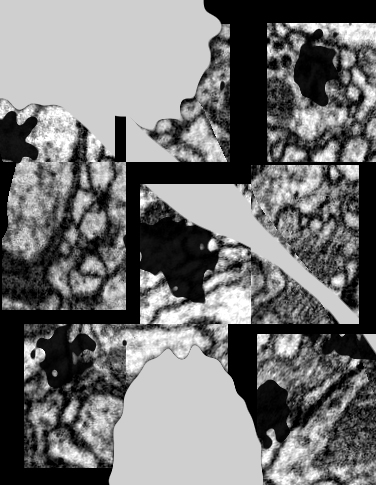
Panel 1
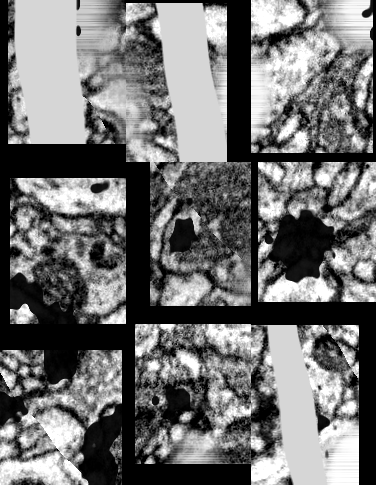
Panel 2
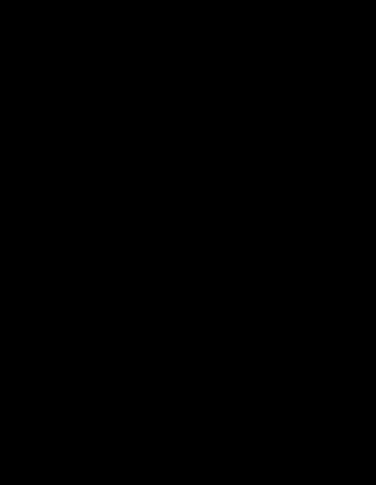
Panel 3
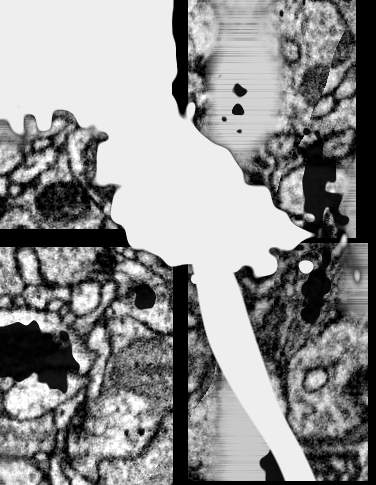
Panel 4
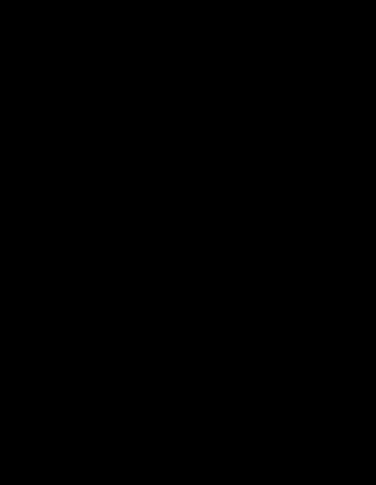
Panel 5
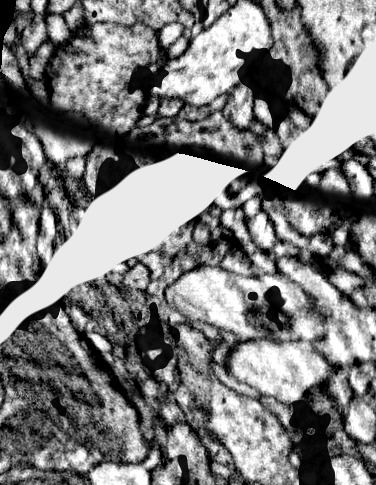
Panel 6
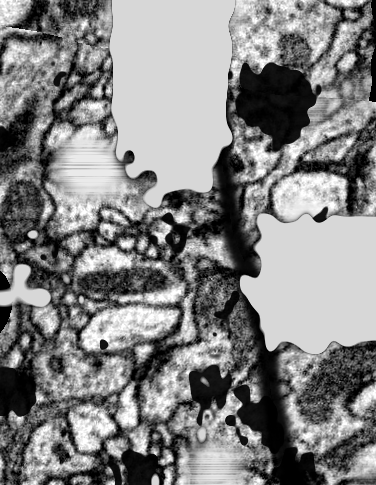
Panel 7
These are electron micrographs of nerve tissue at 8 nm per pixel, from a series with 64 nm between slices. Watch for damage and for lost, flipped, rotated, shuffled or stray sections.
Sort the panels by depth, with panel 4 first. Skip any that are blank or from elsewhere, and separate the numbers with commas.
4, 7, 6, 2, 1

